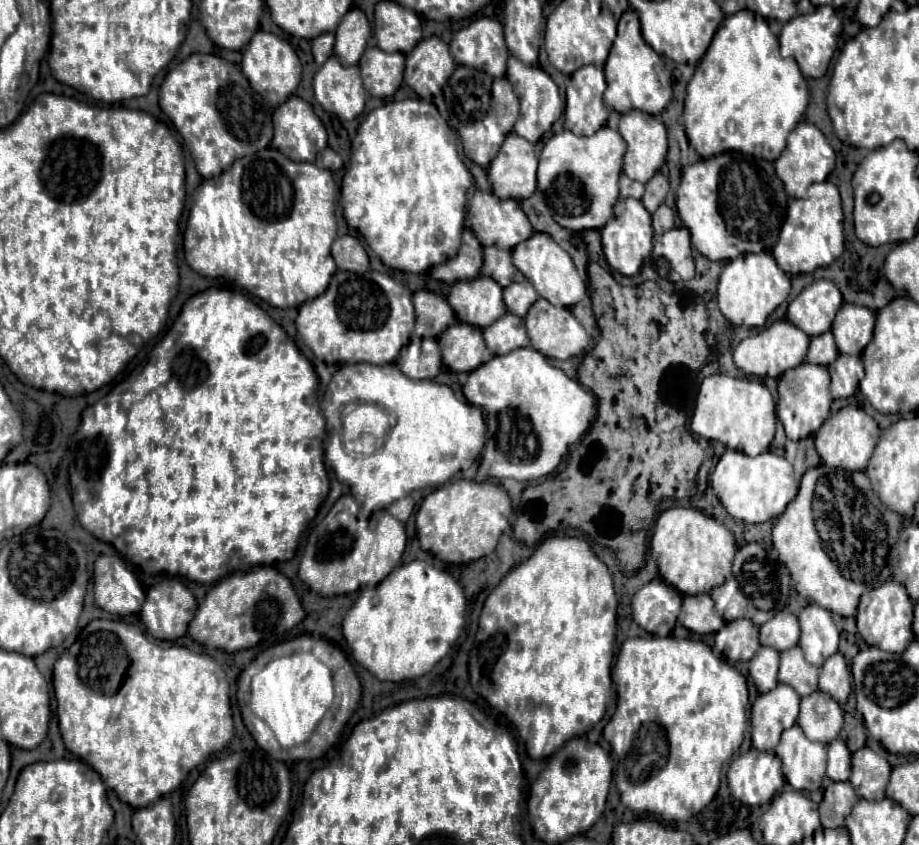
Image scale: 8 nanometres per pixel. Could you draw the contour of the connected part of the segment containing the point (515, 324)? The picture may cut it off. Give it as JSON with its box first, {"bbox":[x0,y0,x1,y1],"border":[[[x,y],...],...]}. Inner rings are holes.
{"bbox":[483,312,529,354],"border":[[[507,312],[495,324],[483,328],[483,336],[491,354],[507,354],[519,346],[529,346],[523,318]]]}

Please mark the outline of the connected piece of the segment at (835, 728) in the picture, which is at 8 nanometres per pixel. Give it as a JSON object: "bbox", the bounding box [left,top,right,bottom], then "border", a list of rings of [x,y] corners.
{"bbox":[801,690,843,744],"border":[[[817,690],[815,694],[801,698],[801,712],[807,738],[829,744],[839,736],[843,728],[843,710],[833,698],[827,698],[827,694]]]}

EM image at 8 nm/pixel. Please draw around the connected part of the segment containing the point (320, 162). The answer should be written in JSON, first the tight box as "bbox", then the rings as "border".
{"bbox":[315,148,343,170],"border":[[[331,148],[323,150],[323,154],[317,156],[317,162],[315,162],[319,168],[327,168],[327,170],[339,170],[343,166],[343,160],[339,158],[337,152],[333,152]]]}

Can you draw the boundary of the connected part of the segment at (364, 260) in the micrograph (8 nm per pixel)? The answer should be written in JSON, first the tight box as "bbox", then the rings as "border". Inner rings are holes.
{"bbox":[331,234,369,274],"border":[[[349,234],[333,242],[331,254],[339,270],[351,270],[351,272],[361,272],[361,274],[369,270],[369,258],[363,244]]]}

